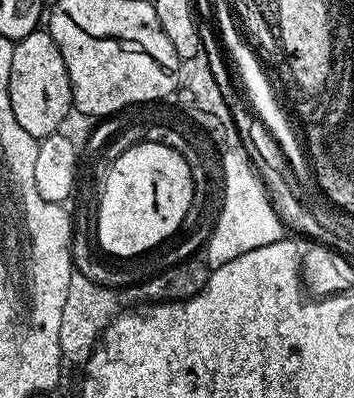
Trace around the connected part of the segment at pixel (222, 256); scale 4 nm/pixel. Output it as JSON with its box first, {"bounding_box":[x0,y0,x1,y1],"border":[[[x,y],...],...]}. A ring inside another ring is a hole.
{"bounding_box":[205,130,285,268],"border":[[[223,130],[223,138],[227,138],[227,176],[225,177],[225,204],[217,211],[216,222],[211,226],[211,235],[205,243],[205,262],[214,268],[221,264],[229,264],[229,260],[237,260],[237,256],[245,256],[245,252],[253,252],[253,248],[265,248],[265,244],[273,244],[285,237],[285,227],[279,214],[271,207],[269,196],[249,160],[249,152],[239,150],[239,139],[236,130]]]}

